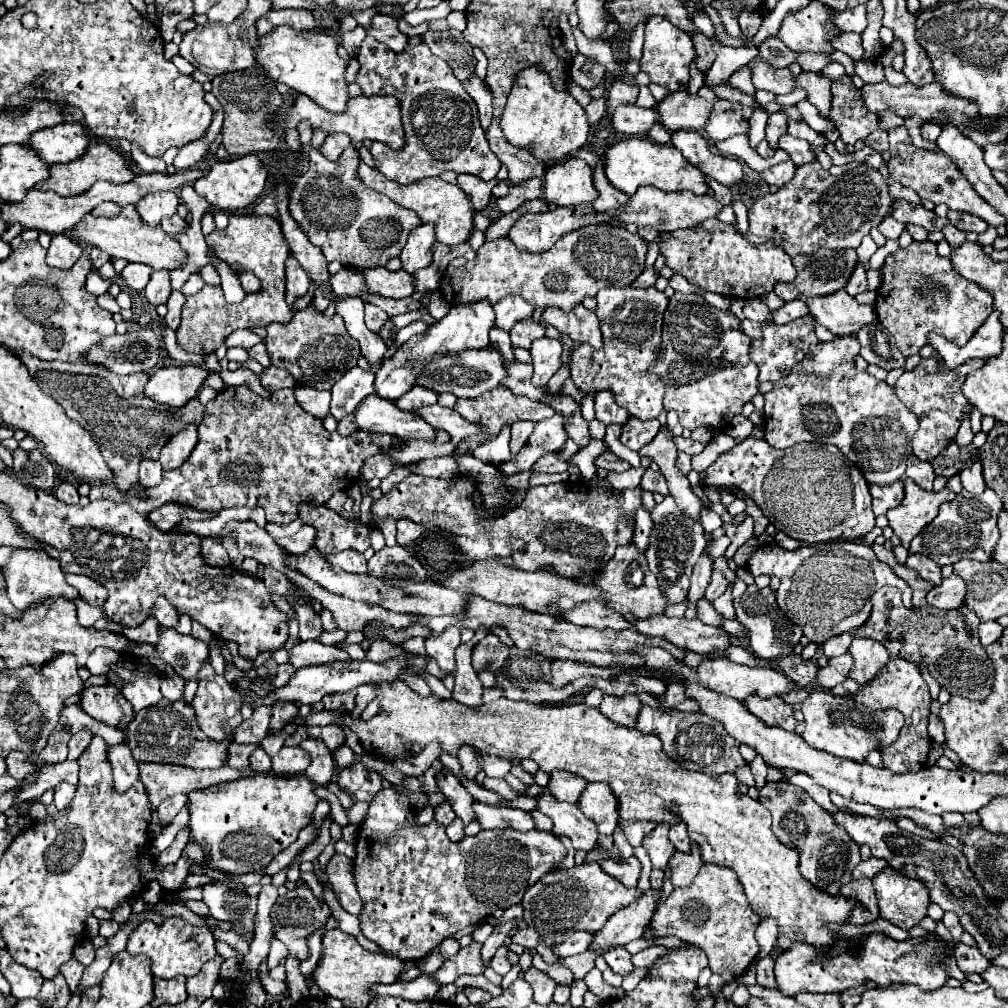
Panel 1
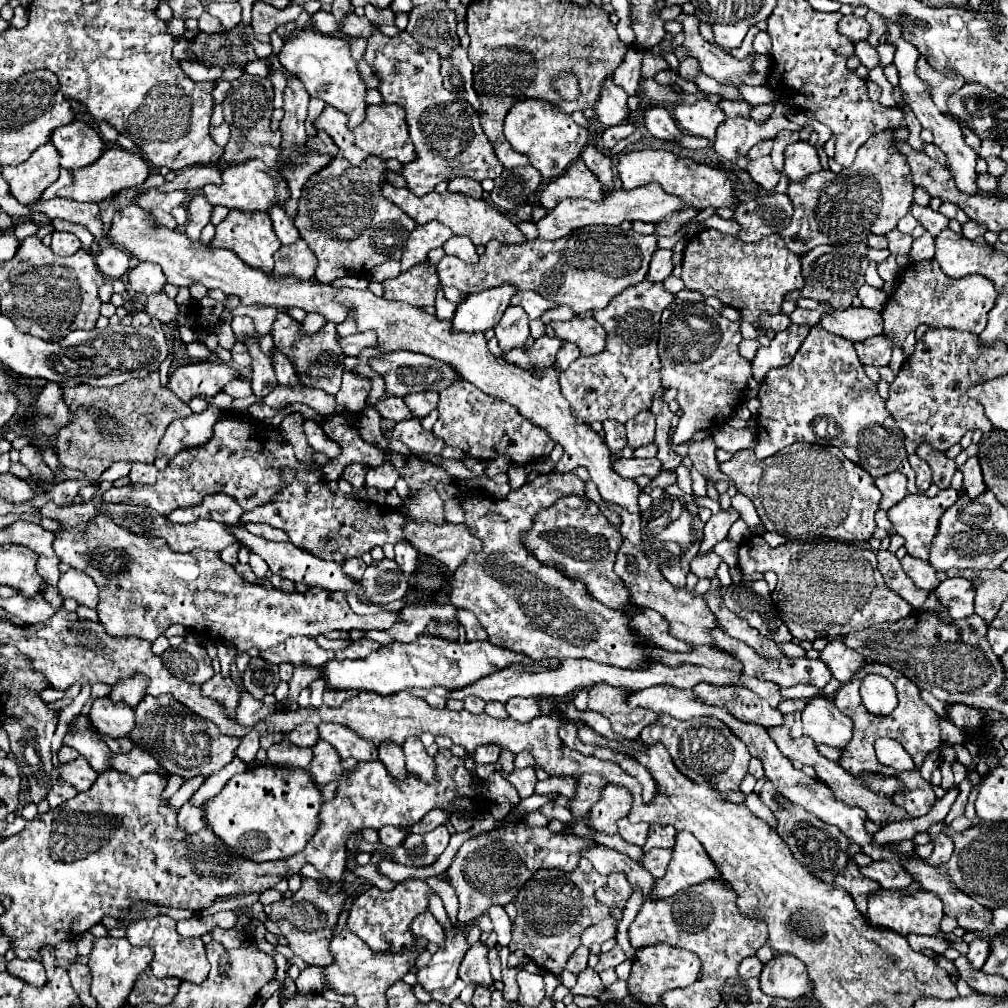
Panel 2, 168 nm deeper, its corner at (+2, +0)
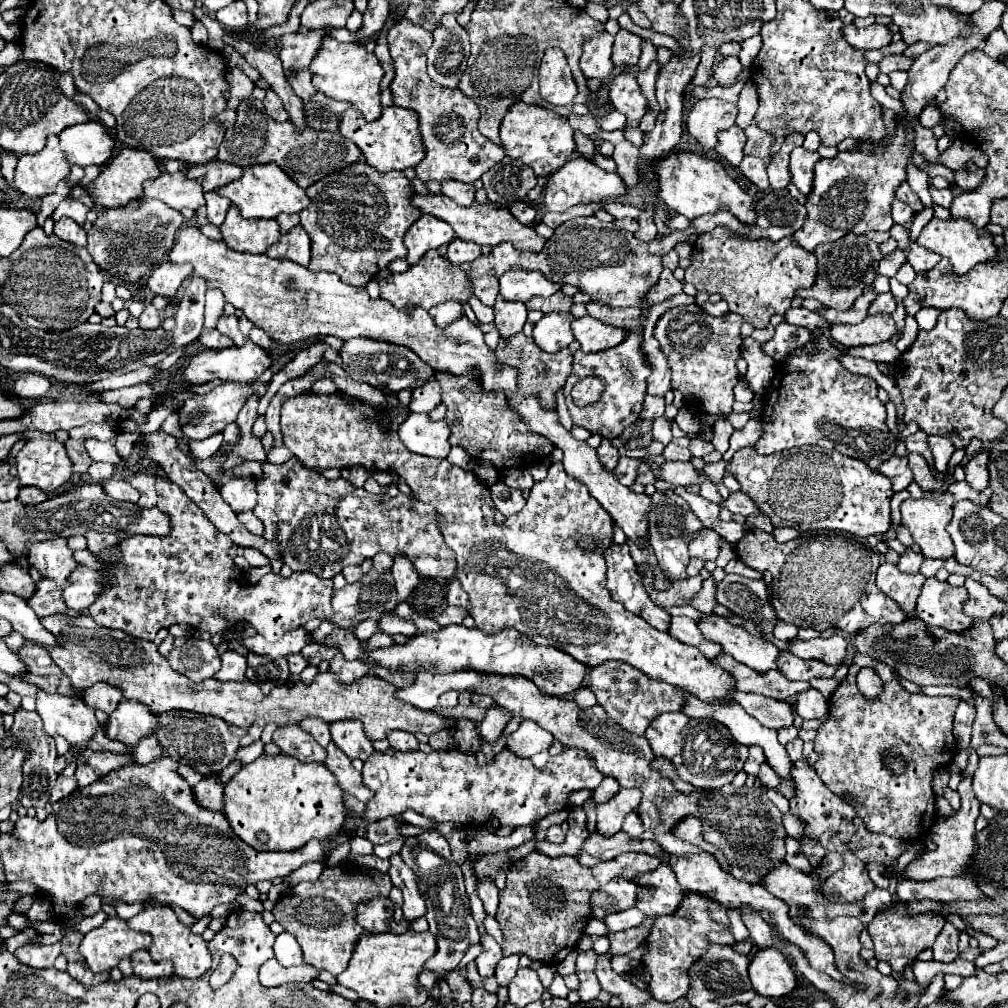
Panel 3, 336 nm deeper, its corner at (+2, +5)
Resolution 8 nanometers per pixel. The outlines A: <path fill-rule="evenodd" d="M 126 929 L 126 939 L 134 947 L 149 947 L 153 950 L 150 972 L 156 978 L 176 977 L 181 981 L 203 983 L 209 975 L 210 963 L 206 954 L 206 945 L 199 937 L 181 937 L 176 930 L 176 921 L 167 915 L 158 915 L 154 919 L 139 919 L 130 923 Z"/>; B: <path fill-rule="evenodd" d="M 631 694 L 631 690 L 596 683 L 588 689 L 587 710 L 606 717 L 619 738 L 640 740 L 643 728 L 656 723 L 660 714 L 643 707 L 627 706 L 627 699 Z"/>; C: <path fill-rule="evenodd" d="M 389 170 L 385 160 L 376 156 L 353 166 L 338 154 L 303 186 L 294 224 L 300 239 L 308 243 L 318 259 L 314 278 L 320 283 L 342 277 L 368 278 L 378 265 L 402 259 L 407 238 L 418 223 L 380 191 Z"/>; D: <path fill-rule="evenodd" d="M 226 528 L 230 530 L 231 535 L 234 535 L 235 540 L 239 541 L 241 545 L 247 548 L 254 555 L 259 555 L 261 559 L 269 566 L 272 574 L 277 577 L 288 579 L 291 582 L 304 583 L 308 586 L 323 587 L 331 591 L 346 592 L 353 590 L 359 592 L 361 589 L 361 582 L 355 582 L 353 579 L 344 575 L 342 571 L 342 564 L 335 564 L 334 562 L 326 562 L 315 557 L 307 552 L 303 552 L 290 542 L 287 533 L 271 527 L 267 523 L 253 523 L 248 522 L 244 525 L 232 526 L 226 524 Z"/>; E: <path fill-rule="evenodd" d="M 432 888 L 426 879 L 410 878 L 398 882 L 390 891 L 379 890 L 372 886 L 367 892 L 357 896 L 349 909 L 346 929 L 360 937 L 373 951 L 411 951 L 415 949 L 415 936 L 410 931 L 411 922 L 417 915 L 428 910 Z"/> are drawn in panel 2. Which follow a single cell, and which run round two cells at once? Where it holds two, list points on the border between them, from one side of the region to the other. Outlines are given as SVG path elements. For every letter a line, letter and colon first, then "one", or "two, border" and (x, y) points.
A: one
B: one
C: one
D: two, border (243, 525), (253, 534), (268, 540), (289, 542)
E: one

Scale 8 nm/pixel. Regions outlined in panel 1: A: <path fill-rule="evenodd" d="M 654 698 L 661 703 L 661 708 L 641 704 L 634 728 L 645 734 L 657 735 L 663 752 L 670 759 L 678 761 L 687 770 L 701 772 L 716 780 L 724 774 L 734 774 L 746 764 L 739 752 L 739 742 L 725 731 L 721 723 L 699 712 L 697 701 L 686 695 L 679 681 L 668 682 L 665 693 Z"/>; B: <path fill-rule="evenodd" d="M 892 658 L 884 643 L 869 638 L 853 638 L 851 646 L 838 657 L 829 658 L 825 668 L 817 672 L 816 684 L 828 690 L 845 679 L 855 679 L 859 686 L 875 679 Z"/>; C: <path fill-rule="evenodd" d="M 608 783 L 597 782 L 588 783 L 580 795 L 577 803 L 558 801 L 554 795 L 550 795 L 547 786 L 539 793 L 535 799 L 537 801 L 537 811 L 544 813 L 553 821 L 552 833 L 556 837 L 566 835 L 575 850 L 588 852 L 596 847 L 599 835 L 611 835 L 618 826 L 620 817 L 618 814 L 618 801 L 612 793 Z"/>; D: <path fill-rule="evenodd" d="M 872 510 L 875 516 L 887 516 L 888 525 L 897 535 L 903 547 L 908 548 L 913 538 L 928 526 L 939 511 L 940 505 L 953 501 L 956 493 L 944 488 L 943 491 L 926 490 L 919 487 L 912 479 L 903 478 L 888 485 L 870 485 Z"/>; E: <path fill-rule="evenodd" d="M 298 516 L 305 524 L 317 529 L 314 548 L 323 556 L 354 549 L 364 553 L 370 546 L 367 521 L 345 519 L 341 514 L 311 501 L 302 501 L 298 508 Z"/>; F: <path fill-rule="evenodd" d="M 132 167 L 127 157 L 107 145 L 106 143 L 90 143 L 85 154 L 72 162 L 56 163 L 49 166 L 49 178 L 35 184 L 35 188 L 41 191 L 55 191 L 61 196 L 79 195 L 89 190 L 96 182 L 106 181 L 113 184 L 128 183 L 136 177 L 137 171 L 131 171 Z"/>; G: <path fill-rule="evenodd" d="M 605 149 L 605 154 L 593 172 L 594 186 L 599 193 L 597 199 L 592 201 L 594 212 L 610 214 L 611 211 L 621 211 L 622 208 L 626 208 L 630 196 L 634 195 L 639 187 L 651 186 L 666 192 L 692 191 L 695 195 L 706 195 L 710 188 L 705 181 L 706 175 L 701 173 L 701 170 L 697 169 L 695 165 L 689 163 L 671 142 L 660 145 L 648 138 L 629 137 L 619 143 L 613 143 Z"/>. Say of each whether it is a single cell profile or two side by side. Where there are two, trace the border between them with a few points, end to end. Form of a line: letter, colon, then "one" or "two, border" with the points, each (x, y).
A: two, border (661, 708), (668, 707), (677, 708), (681, 711), (698, 712)
B: two, border (849, 650), (853, 659), (852, 666), (848, 671), (849, 677)
C: two, border (576, 804), (595, 825), (599, 834)
D: two, border (902, 480), (903, 498), (886, 514)
E: one
F: one
G: two, border (603, 157), (605, 177), (615, 187), (629, 196)

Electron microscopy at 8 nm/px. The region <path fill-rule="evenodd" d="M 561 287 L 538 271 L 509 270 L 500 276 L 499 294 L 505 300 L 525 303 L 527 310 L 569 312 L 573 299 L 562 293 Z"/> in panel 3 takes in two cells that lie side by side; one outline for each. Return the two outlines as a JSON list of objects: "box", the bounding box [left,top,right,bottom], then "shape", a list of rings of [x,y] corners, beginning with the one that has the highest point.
[{"box":[499,270,561,303],"shape":[[[509,270],[500,276],[499,294],[505,300],[527,303],[535,296],[551,296],[561,287],[538,271]]]},{"box":[525,291,573,313],"shape":[[[561,291],[551,296],[535,296],[527,300],[525,306],[527,310],[541,311],[542,313],[549,312],[569,312],[573,306],[572,296],[565,295]]]}]

